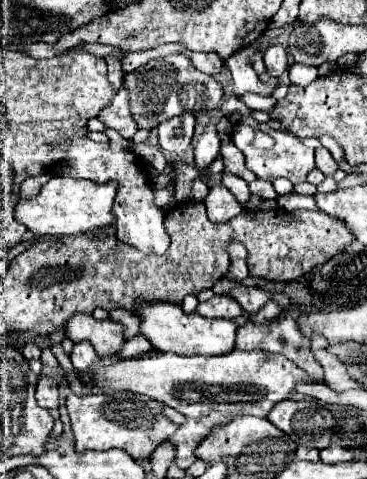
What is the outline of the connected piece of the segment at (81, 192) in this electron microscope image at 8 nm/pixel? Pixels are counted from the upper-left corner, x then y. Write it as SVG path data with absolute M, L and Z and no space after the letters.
M52 176L32 200L20 200L16 204L16 220L24 224L34 236L72 236L86 234L98 228L114 224L112 204L116 198L116 182L92 182L70 176Z

